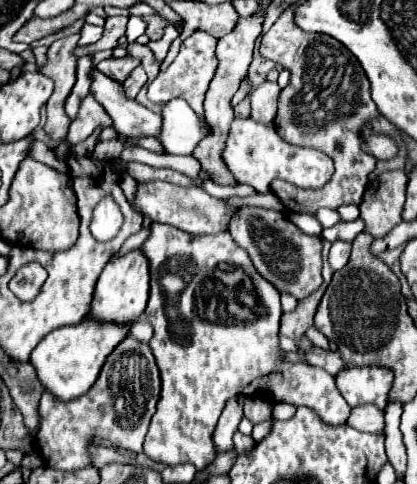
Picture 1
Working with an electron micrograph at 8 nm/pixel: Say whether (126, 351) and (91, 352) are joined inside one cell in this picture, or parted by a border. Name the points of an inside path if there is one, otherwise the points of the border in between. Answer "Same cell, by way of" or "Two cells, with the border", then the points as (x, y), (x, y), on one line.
Two cells, with the border (44, 390), (48, 390), (48, 393), (54, 394), (54, 397), (65, 402), (80, 398), (97, 381), (109, 354), (130, 335)

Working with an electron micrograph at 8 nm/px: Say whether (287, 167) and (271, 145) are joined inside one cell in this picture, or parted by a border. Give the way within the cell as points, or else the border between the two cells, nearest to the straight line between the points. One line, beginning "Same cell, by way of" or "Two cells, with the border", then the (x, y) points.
Same cell, by way of (276, 154)

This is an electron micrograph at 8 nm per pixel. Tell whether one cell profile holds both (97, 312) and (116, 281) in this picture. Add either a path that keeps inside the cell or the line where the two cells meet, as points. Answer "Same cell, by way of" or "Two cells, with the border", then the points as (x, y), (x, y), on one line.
Same cell, by way of (111, 298)

